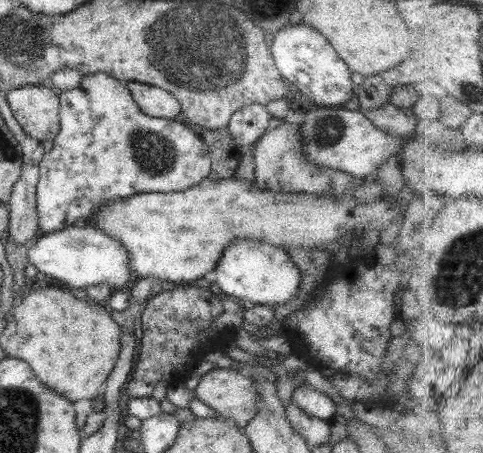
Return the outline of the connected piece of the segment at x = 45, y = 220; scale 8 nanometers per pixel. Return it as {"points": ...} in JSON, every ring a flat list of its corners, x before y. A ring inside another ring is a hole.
{"points":[[103,72,83,75,80,85,72,90,61,91,58,96,61,127,54,137,52,150,45,152,39,163,37,220,43,233,50,234,72,227,113,200,143,193,176,193,192,188,210,176,212,160,201,135,185,123,144,114,126,83,117,78]]}

